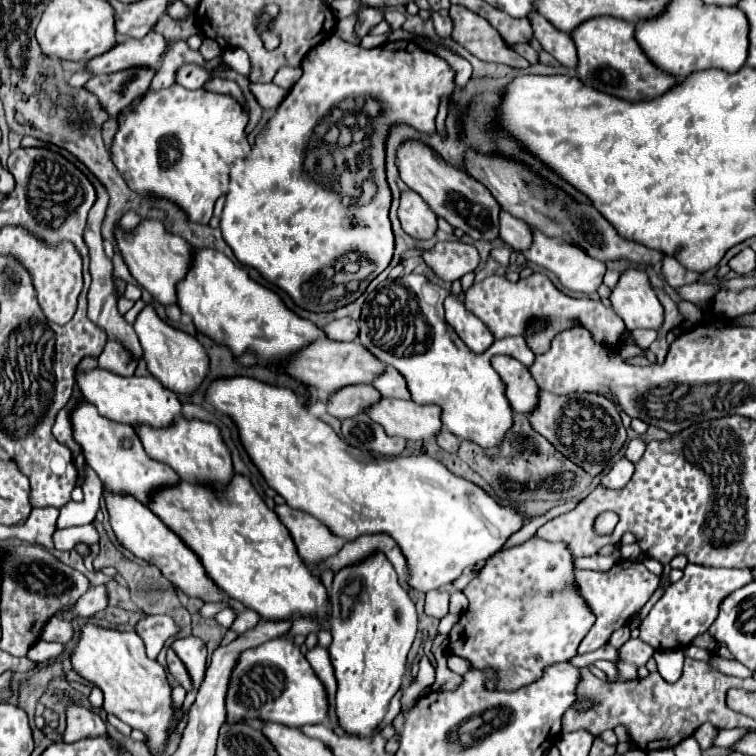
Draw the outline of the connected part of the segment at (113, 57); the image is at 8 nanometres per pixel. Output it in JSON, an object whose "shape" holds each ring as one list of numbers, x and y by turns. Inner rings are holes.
{"shape":[[150,32,148,36,134,40,134,38,126,38,122,42,118,42,114,48,110,48,110,52,104,52,102,56,96,56,94,60,86,62,86,72,90,72,92,76,96,74,112,74,118,70,126,70,132,66,152,66,156,68,160,62,160,54,162,54,162,43,165,38,158,32]]}

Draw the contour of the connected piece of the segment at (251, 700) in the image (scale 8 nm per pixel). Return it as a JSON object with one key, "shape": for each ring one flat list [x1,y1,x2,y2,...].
{"shape":[[276,638,258,648,242,652,234,672,230,676,230,688,226,692,226,724,262,718,266,722,280,722,284,726,320,724,326,720,328,702,322,682,316,678,308,660,292,640]]}

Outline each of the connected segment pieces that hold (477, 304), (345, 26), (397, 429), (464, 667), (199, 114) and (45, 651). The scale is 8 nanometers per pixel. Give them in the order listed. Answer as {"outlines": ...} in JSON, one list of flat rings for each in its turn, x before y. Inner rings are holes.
{"outlines":[[[534,272,528,278,520,278,518,282,508,282,504,276,488,276,478,284,472,284,466,292,466,308,478,316,494,334,494,338,504,338,504,336,518,336,524,334,524,328,530,320,534,318,546,318,550,320,550,326,542,332,538,332,536,336,526,338,528,346,532,348,532,352,540,354,546,352,550,346,550,340,554,338,554,334,570,328,570,320,578,318,578,322,588,328,596,340,608,344,608,346,616,346,622,332,624,332,624,322,616,316,616,312,612,308,606,308,602,302,590,300,590,298,572,298,562,294,550,280,548,276]],[[356,12,350,14,350,16,346,16,346,18,342,18,342,20,338,20,334,34,340,36,340,38,344,38,344,40,350,40,352,44,358,44,358,38,354,38,354,30,352,30,354,24,356,24]],[[382,398,366,414,382,424,388,436,402,436,404,440,430,440,442,430,442,410,434,404,420,406,412,400]],[[450,654,450,656,448,656,448,668,450,668,452,672,456,672,456,674,464,674,464,672,468,672,468,670,472,668,472,664,470,664,466,658,462,658,462,656]],[[172,84,164,90,146,92,144,98,136,104,134,112,126,112,112,142,112,162,118,172,122,172,126,184,130,184,130,190,142,192,146,198,168,200,186,212,190,222,208,224,216,200,228,192,228,174,232,162,240,156,246,156,250,150,244,132,246,122,246,112,232,96,206,90,190,92,180,84]],[[40,640,40,642,34,644,34,650,28,652,28,658,36,660,36,662,44,662,44,660,50,660,50,658,58,658,62,652,64,652,62,644]]]}

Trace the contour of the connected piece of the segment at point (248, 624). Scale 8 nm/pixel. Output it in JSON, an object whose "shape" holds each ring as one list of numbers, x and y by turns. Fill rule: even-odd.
{"shape":[[246,609,239,613,234,623,231,626,231,630,234,630,238,634,242,634,245,631,254,628,259,622,260,616,253,610]]}

